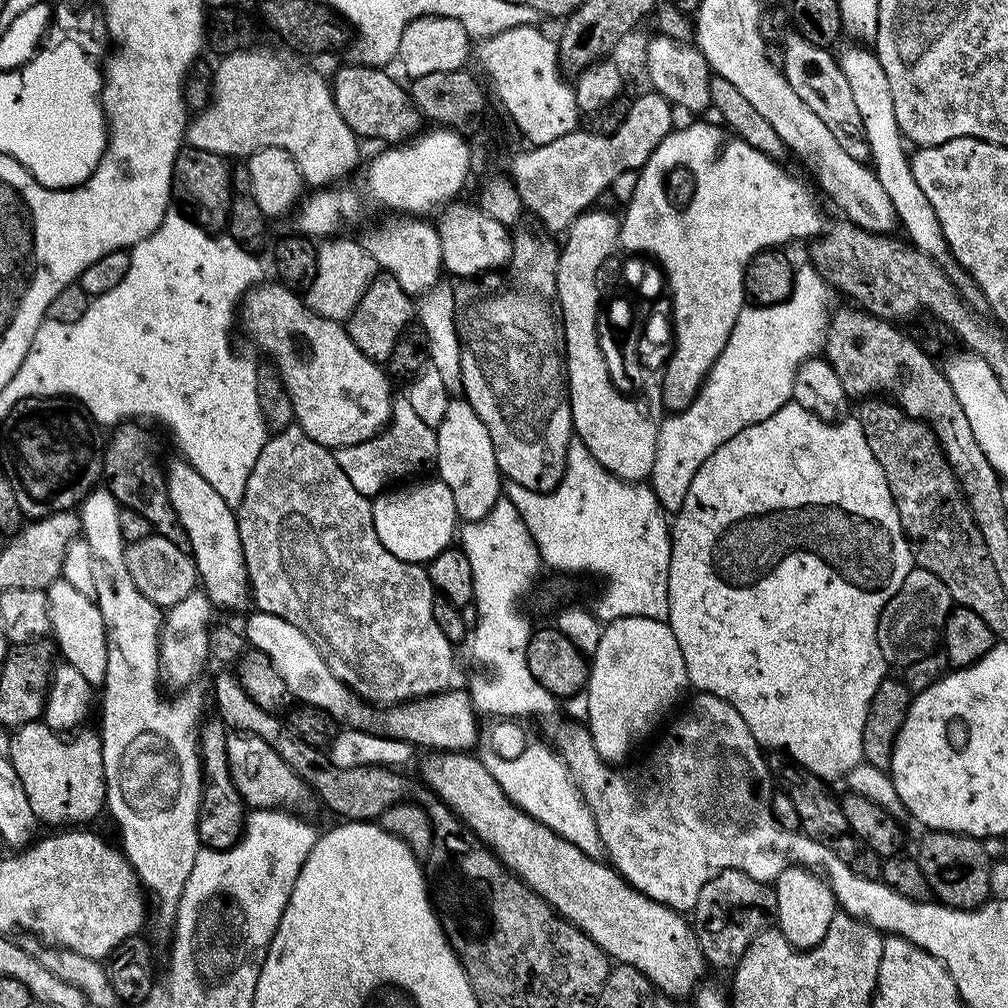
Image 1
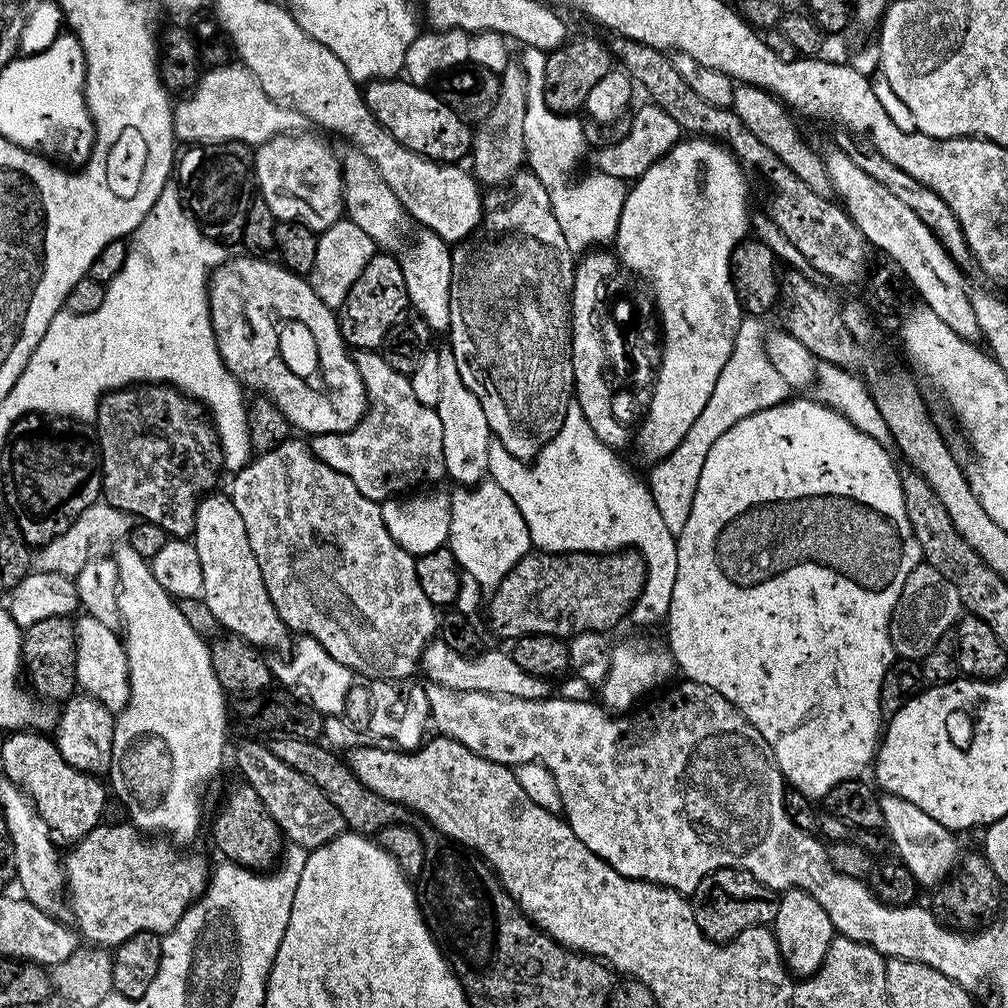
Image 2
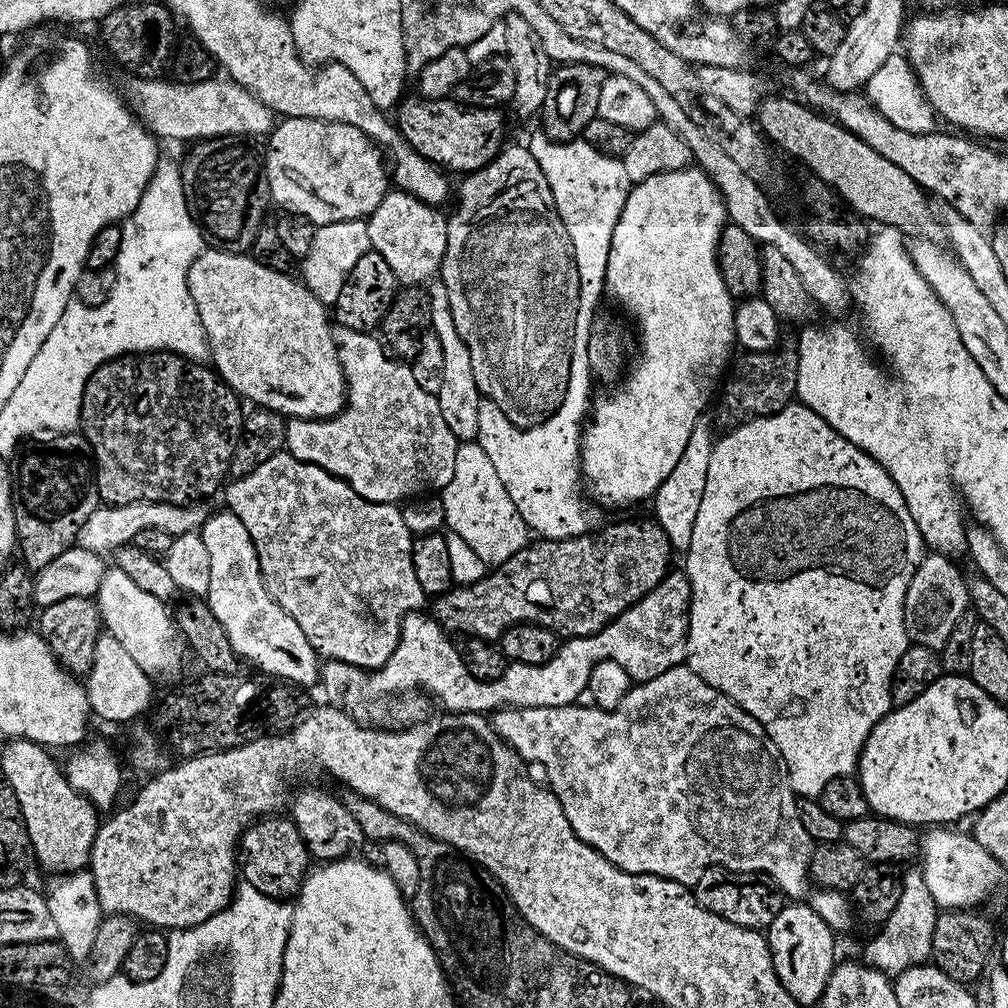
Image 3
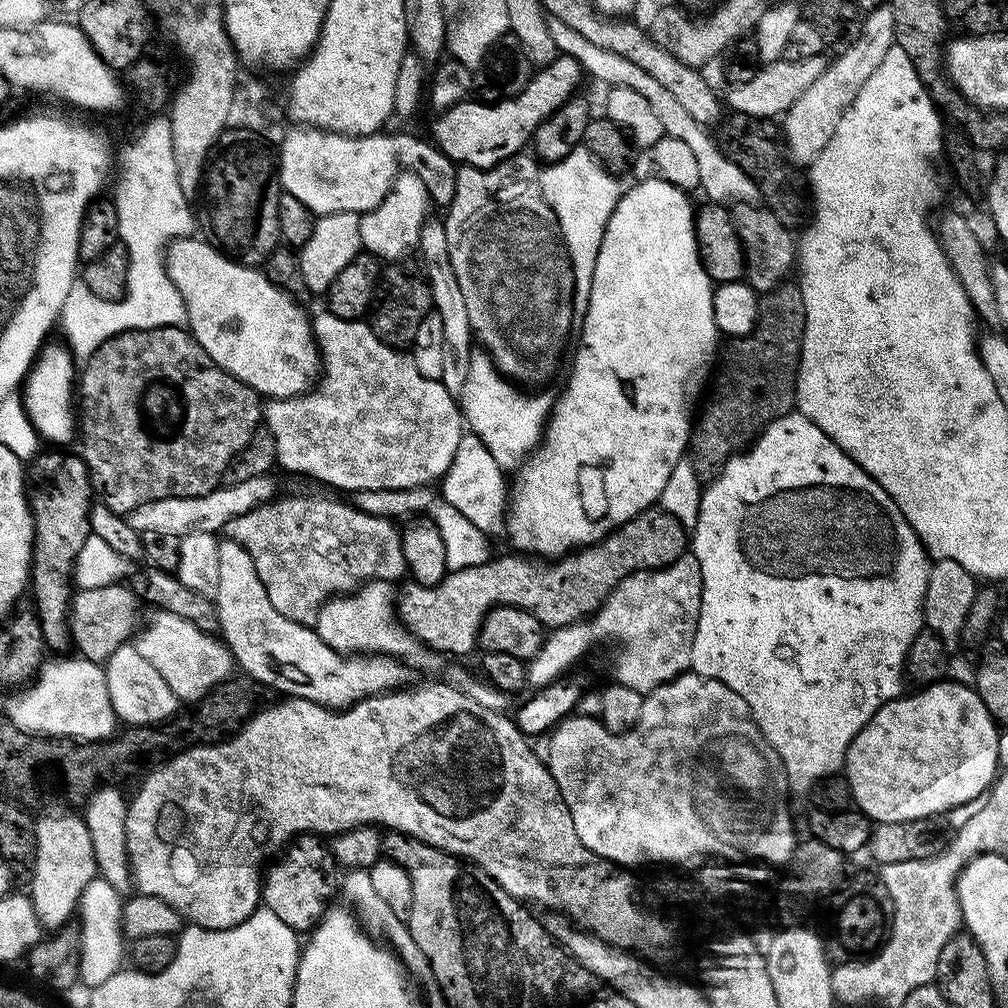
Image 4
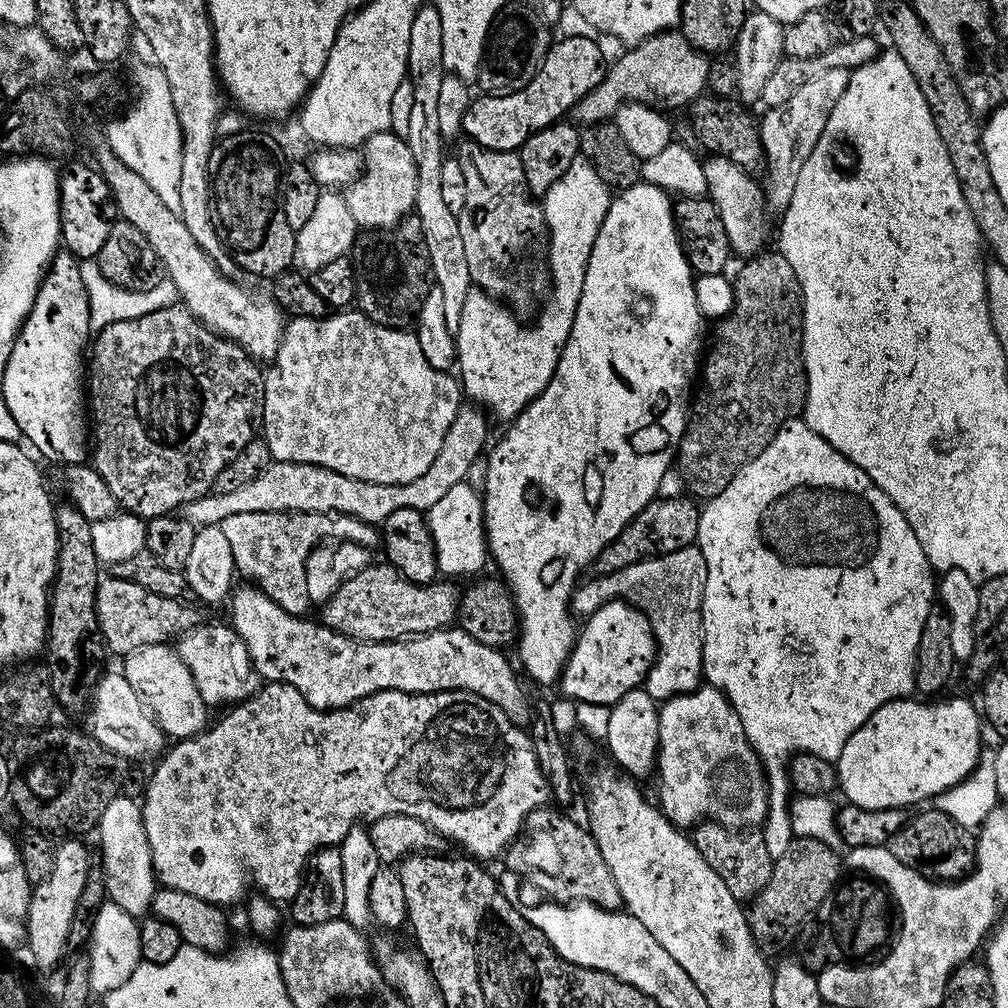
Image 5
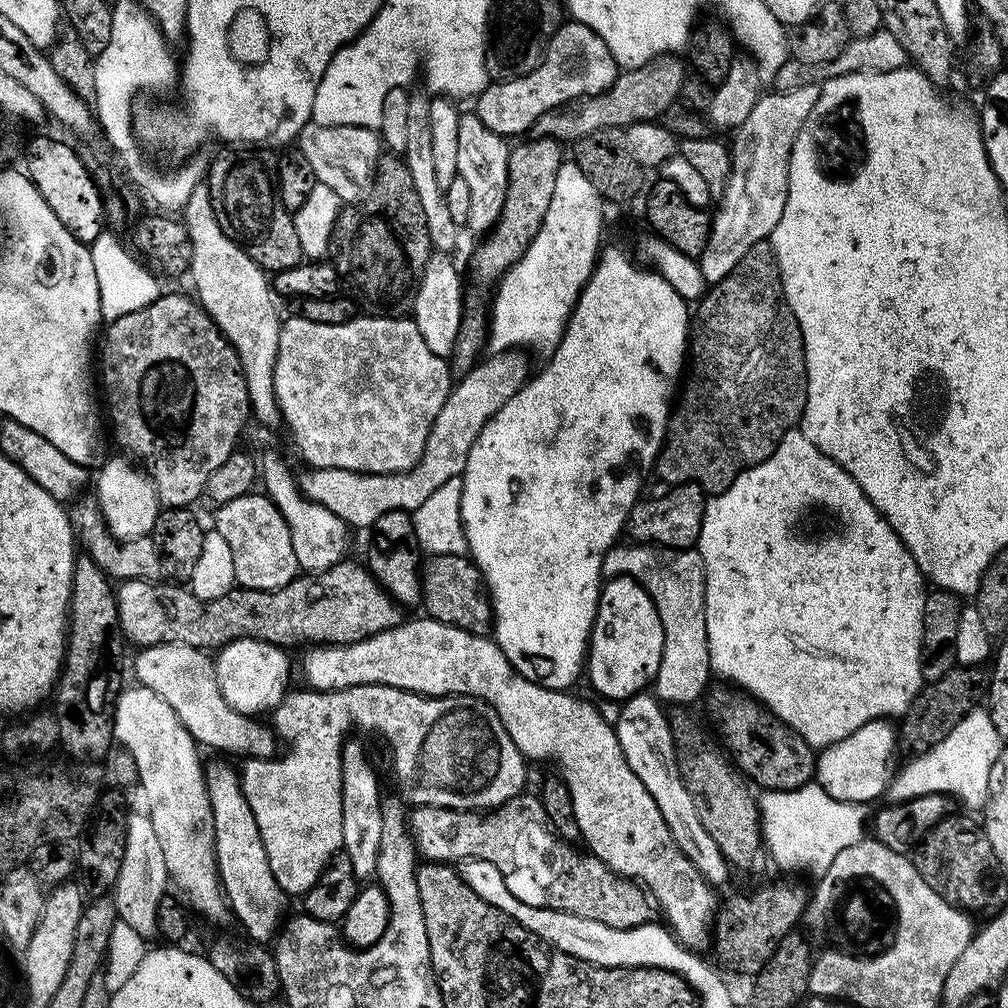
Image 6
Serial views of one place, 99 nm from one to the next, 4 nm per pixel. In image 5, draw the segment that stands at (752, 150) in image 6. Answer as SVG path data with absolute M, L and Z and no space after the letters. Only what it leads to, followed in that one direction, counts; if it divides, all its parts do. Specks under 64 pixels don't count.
M830 69L821 77L806 82L804 86L798 86L798 90L786 101L783 107L769 107L764 112L765 116L759 117L761 150L763 159L766 161L766 168L768 164L768 177L762 180L763 203L768 208L772 207L776 214L784 213L790 206L790 198L794 198L794 185L798 183L798 174L802 170L806 158L810 158L810 154L826 126L826 118L830 118L830 110L834 106L834 102L838 102L838 98L842 98L848 85L849 75L850 72L846 69Z

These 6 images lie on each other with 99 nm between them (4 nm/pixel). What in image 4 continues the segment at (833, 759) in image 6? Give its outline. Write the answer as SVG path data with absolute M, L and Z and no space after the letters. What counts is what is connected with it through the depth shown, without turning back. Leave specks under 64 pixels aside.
M937 682L929 684L916 690L913 696L904 694L890 703L884 704L872 715L870 722L866 722L866 726L862 726L862 730L858 730L858 734L850 742L842 772L852 791L855 807L864 813L870 821L876 824L885 824L886 822L910 822L911 820L936 818L939 817L939 812L947 814L952 809L962 806L966 802L980 800L988 789L992 787L998 775L998 769L1001 767L1000 755L998 754L998 742L1000 741L998 725L986 710L986 706L982 702L982 698L977 694L975 687L968 685L967 688L964 684L948 683Z

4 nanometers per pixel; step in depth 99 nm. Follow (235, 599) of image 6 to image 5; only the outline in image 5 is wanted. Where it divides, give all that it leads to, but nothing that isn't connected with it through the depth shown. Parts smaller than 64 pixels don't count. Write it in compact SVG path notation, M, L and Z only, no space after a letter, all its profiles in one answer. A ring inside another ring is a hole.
M380 562L356 571L338 586L336 593L322 605L322 623L338 634L348 636L366 644L381 644L387 640L406 640L410 636L421 636L427 632L436 632L447 628L456 620L456 607L460 604L460 592L452 582L433 582L415 584L410 582L392 564ZM105 575L96 588L96 617L104 636L105 649L111 655L113 652L117 658L123 658L139 648L168 644L185 636L201 623L202 617L198 609L184 602L180 598L150 594L150 590L146 590L146 586L138 586L138 582Z

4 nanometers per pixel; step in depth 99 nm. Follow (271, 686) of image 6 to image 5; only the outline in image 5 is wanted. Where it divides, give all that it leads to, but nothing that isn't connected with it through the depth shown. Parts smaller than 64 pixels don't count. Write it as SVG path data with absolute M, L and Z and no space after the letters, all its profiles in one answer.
M201 623L178 640L180 657L190 670L200 696L209 706L235 706L241 700L253 696L262 684L262 677L252 665L252 659L246 650L246 642L242 642L235 628L224 624Z

